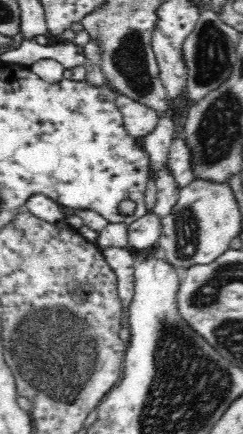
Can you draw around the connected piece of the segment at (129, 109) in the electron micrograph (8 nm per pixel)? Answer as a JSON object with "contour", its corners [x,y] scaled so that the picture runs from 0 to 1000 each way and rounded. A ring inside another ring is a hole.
{"contour":[[[498,217],[481,226],[490,256],[506,260],[523,304],[539,313],[597,313],[646,295],[654,260],[638,251],[564,235],[535,221]]]}

